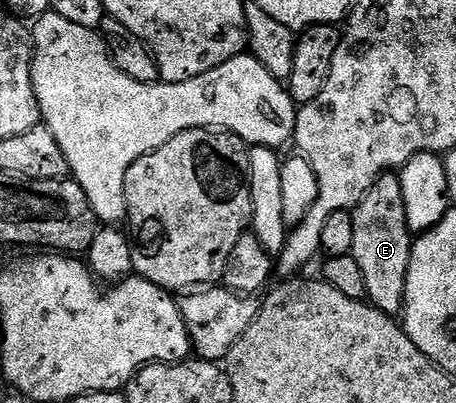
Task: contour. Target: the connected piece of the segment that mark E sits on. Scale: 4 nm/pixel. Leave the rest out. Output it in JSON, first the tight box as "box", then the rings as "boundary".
{"box":[351,172,414,315],"boundary":[[[385,172],[351,215],[354,220],[351,255],[358,260],[358,268],[362,268],[362,276],[366,279],[367,301],[384,314],[399,315],[404,308],[406,276],[414,241],[413,231],[406,224],[406,200],[402,200],[399,173]]]}

